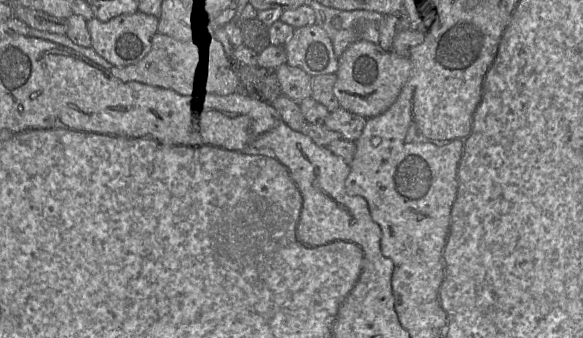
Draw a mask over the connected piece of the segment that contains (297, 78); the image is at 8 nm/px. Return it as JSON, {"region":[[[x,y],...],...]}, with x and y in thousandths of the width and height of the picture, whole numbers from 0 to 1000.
{"region":[[[492,186],[475,201],[484,275],[515,308],[535,284],[537,228],[513,198]]]}

